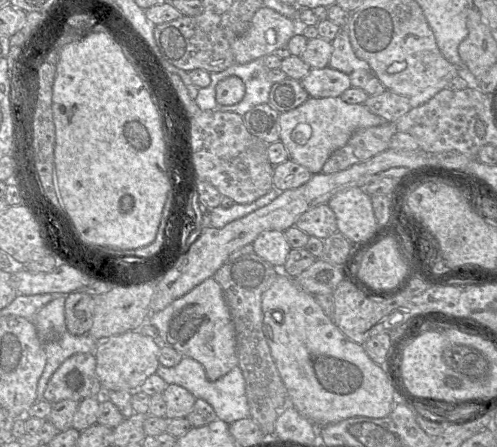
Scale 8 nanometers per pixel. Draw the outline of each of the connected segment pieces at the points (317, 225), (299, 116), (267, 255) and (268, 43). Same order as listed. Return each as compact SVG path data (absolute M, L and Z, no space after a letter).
M327 203L320 204L301 214L295 222L295 227L321 240L338 231L335 214Z
M309 97L298 107L279 114L279 140L285 146L289 158L307 168L312 174L320 173L328 158L343 147L356 130L386 123L382 117L371 113L364 104L348 104L340 97Z
M271 230L260 233L252 243L254 253L275 268L282 268L291 250L284 232Z
M262 6L253 15L248 29L231 45L234 63L245 64L257 58L265 58L291 37L300 33L298 22Z

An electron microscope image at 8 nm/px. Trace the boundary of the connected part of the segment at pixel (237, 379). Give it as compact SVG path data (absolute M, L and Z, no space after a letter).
M183 357L181 362L174 367L160 365L156 374L168 385L179 385L191 392L196 399L207 401L214 409L217 418L227 424L232 424L237 420L250 417L245 379L238 365L218 380L210 381L206 376L204 367L198 361L190 357Z

